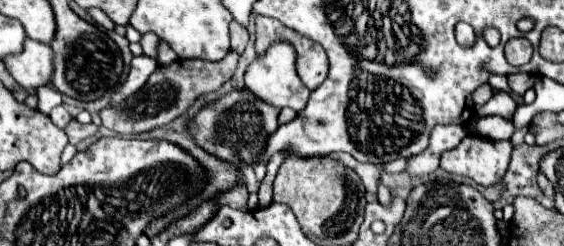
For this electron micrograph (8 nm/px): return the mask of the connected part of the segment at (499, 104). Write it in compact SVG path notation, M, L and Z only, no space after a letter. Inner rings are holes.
M500 91L500 93L492 95L490 103L476 107L474 117L480 119L480 117L488 117L488 115L512 115L514 111L516 111L516 101L510 97L510 93Z

